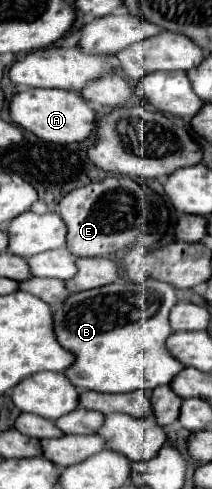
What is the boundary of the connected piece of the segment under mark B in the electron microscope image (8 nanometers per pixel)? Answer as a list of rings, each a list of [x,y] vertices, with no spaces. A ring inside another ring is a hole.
[[[116,281],[98,289],[72,293],[54,313],[54,331],[58,343],[76,355],[74,365],[66,369],[66,377],[78,389],[100,393],[130,393],[136,389],[152,391],[158,385],[168,385],[184,369],[184,365],[180,365],[180,361],[176,361],[166,349],[166,339],[174,333],[170,329],[168,315],[178,301],[176,289],[162,281],[156,281],[154,289],[132,281]]]

